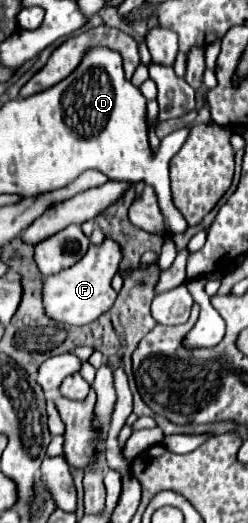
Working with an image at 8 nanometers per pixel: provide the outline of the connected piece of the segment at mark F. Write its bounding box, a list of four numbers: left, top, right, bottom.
[43,238,121,326]

